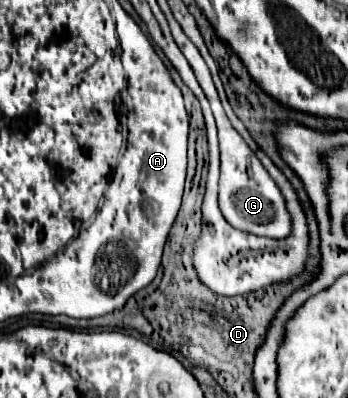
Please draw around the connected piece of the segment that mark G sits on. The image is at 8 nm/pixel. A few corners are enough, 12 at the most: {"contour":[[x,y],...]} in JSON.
{"contour":[[210,100],[220,138],[218,204],[250,234],[288,238],[278,184]]}

